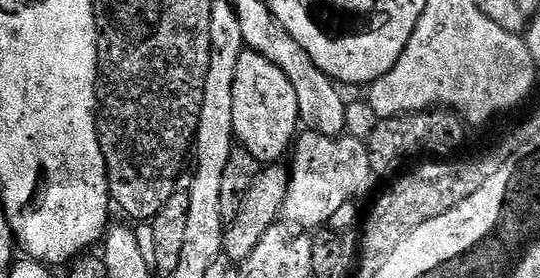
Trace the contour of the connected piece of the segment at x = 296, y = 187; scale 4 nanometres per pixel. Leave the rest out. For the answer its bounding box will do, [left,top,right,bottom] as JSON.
[283,131,373,231]

